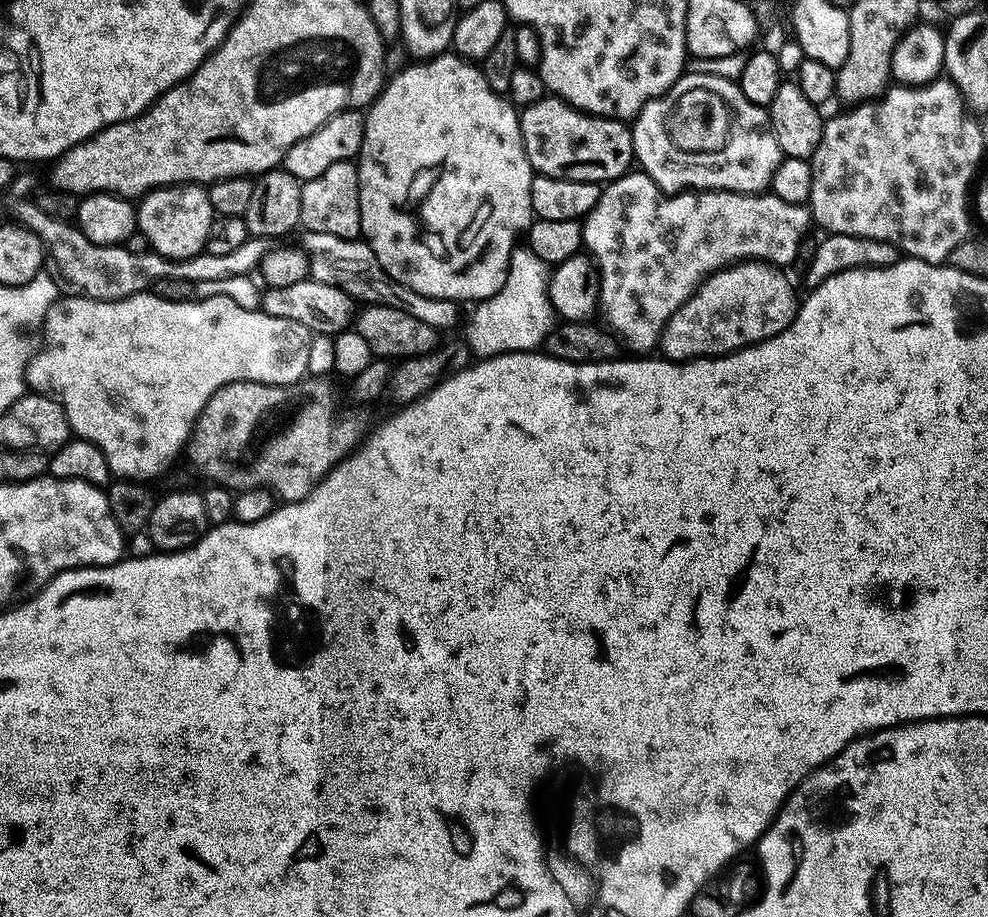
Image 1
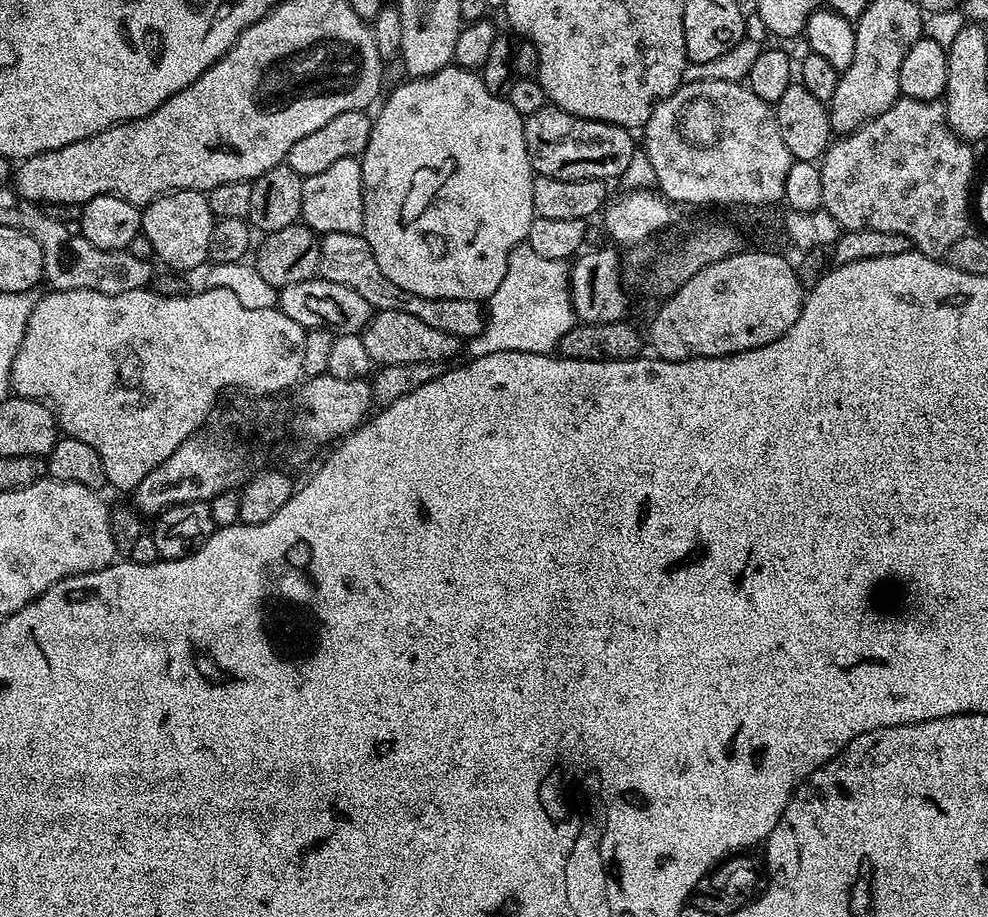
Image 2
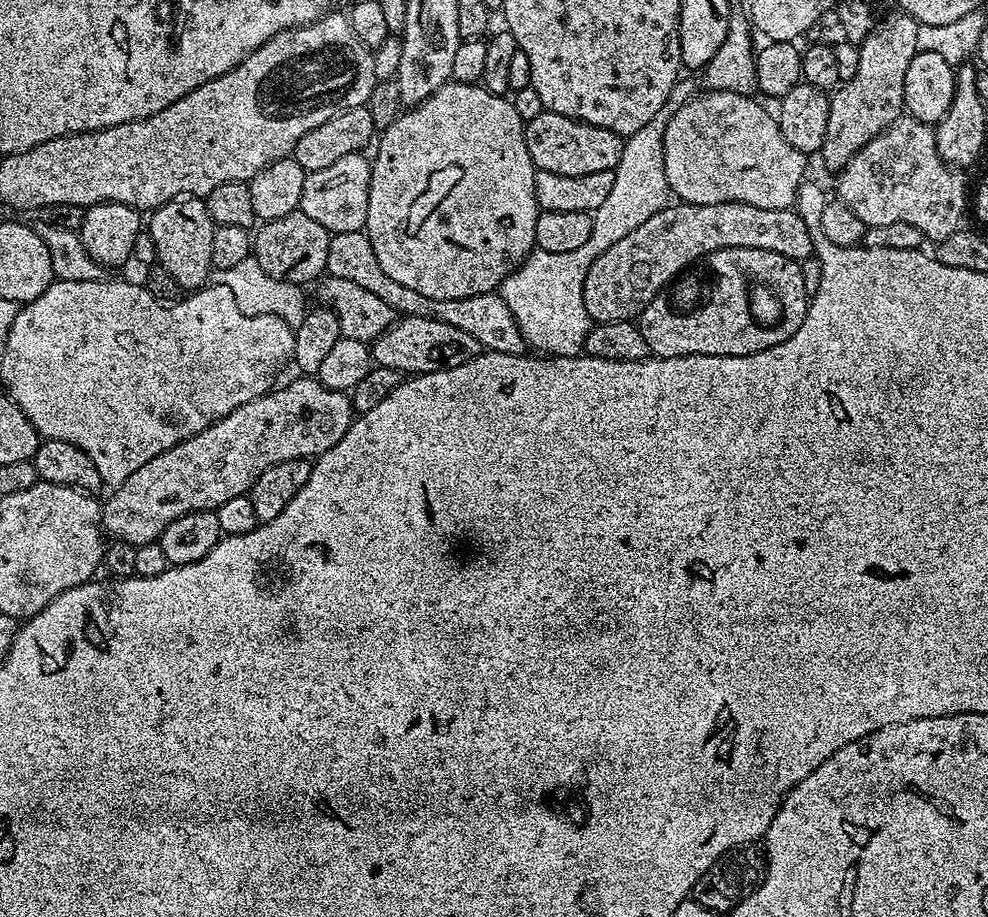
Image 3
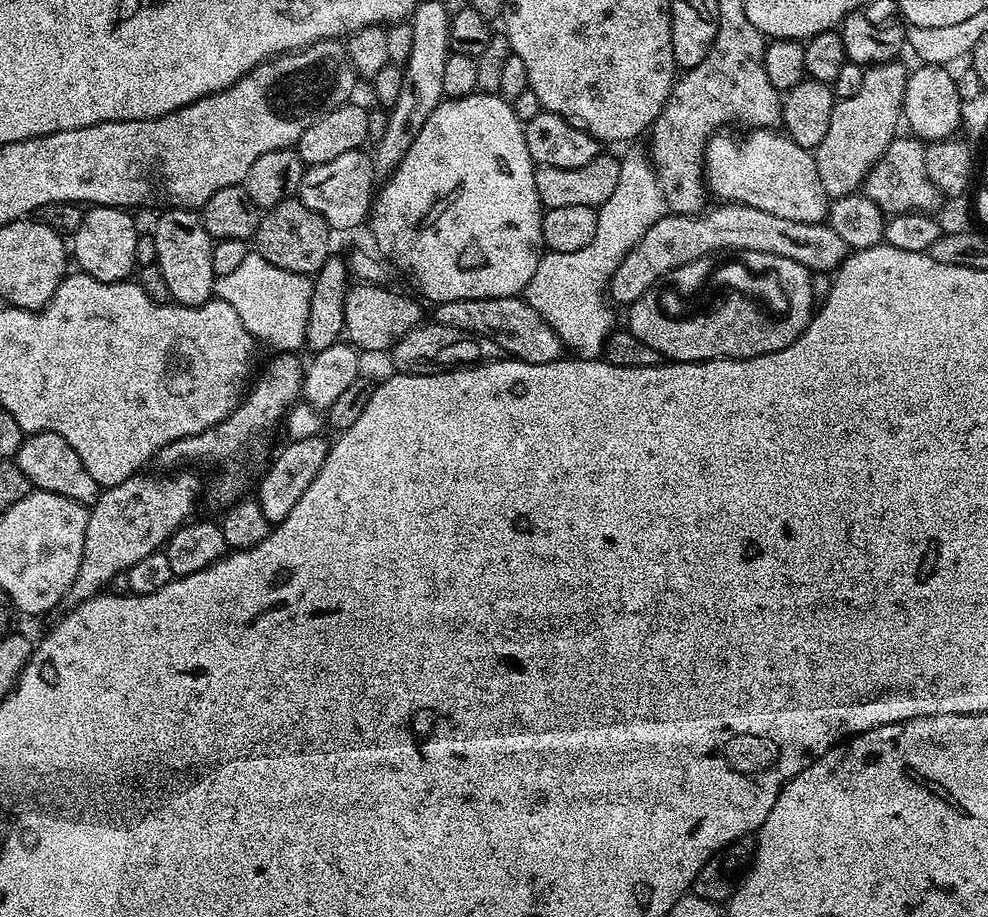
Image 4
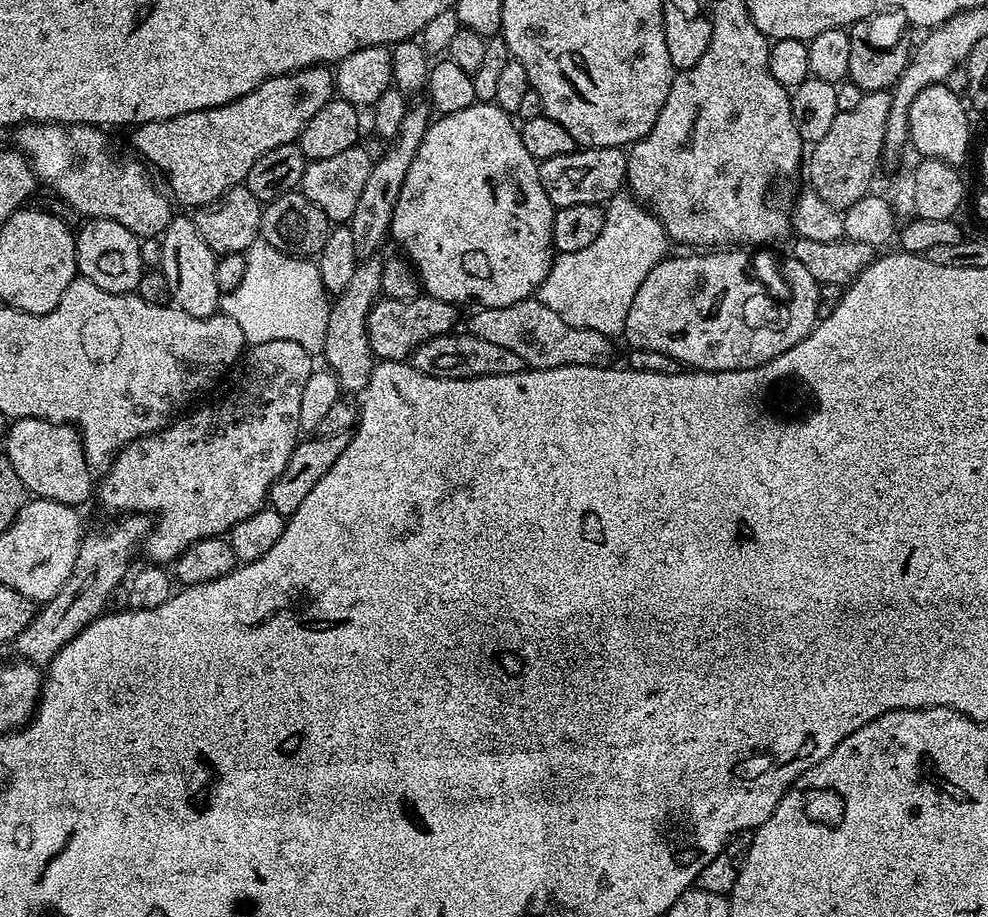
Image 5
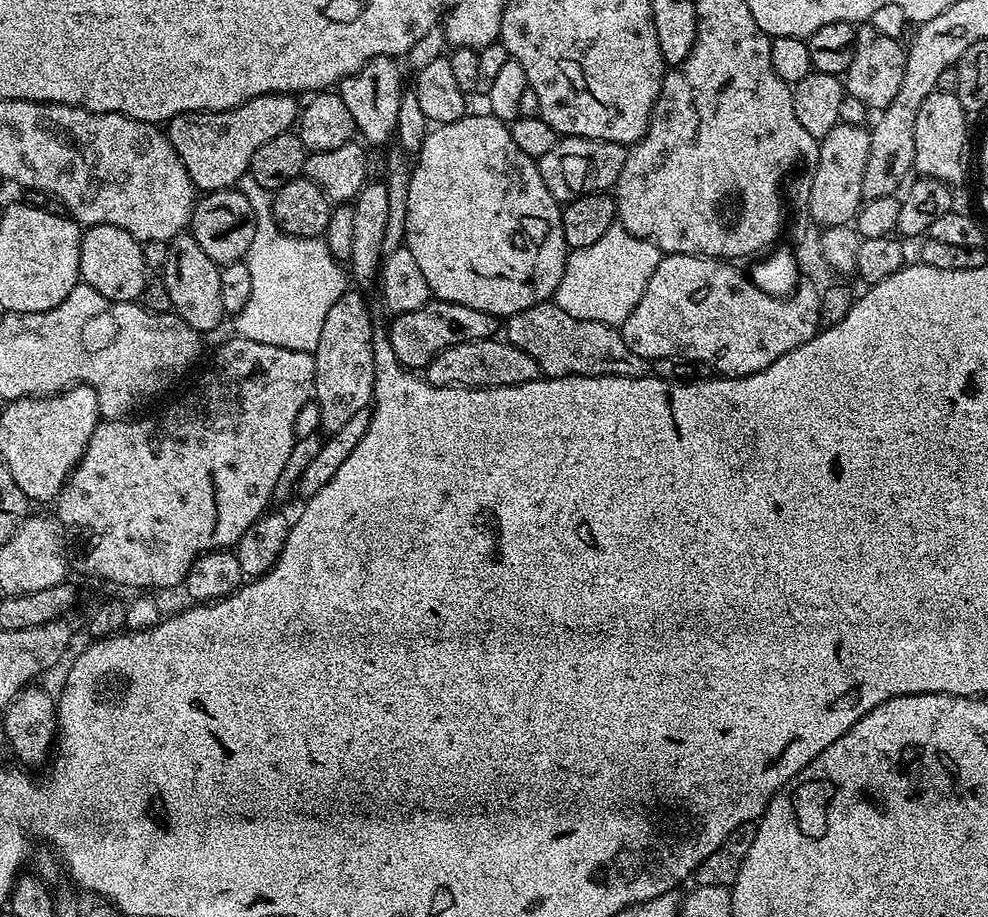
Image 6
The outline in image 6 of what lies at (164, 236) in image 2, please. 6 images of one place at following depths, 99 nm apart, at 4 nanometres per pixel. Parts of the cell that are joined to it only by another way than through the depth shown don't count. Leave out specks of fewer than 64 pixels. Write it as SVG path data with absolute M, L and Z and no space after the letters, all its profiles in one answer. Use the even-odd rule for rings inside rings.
M185 230L172 237L168 243L168 257L162 269L162 279L170 294L172 311L182 317L192 329L201 334L216 329L226 313L222 306L221 265L204 253L202 246Z

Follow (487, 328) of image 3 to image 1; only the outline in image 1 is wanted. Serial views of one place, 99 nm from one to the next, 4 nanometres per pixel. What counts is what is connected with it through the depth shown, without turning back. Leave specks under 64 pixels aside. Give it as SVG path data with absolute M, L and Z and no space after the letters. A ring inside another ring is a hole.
M304 232L301 237L298 244L308 257L311 279L326 282L326 286L338 286L338 290L351 296L353 301L363 302L365 305L385 304L406 310L410 318L418 318L418 322L426 322L426 326L437 330L455 326L457 301L423 296L394 282L394 278L390 278L390 274L386 274L382 266L378 266L378 258L374 258L374 250L370 250L370 246L365 244L363 239L347 240L334 238L334 234L317 232Z

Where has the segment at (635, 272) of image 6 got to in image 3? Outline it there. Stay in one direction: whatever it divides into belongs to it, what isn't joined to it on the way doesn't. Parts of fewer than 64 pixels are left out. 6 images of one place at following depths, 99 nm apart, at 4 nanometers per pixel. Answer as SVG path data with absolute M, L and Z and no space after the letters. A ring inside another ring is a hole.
M672 100L662 102L662 110L658 110L658 114L654 114L654 118L650 118L650 122L642 126L642 130L626 137L622 146L622 158L618 158L618 166L614 170L614 186L610 190L610 195L602 202L602 206L598 206L598 210L592 213L590 238L586 238L584 245L562 254L550 254L550 250L535 247L523 264L519 264L515 272L500 284L499 294L506 302L506 306L510 306L510 312L518 322L519 329L522 330L524 341L531 349L551 357L576 356L583 353L586 334L592 329L594 323L586 312L586 302L582 298L582 290L590 266L594 266L596 259L606 250L610 250L614 242L622 242L622 238L626 238L630 230L642 226L646 218L654 218L658 210L667 208L670 203L670 189L666 182L666 162L664 161L664 135L666 126L670 118L674 118L675 113L676 108Z

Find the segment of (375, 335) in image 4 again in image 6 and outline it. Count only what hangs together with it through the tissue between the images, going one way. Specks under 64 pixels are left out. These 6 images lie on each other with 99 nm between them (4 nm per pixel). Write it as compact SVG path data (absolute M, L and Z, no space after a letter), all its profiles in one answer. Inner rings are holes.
M432 298L418 310L411 310L410 313L398 313L391 317L392 325L387 325L386 331L390 343L394 346L394 355L398 362L406 370L423 370L428 363L442 350L450 346L458 346L460 342L478 342L479 340L493 339L501 331L502 324L497 317L486 314L482 310L474 310L474 306L462 306L458 302L446 302Z

